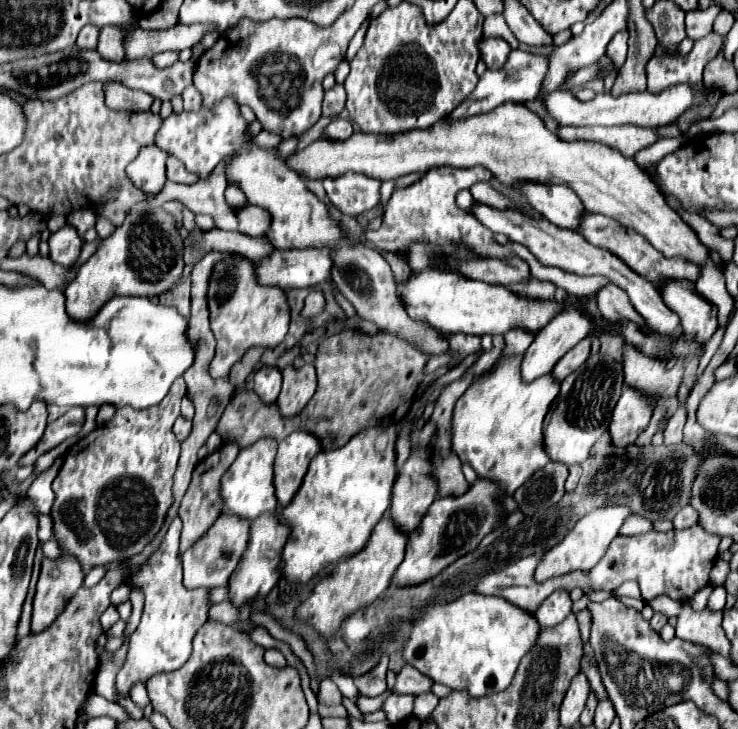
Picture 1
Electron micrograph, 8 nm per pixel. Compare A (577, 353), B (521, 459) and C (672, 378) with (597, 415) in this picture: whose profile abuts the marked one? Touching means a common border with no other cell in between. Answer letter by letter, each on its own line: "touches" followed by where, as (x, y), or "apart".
A: touches (576, 369)
B: touches (544, 421)
C: touches (623, 374)

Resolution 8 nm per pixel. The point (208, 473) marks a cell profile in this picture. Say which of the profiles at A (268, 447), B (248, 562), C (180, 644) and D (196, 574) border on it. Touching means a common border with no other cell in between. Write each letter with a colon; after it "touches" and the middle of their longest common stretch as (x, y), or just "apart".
A: touches (221, 478)
B: apart
C: touches (180, 534)
D: touches (202, 534)

